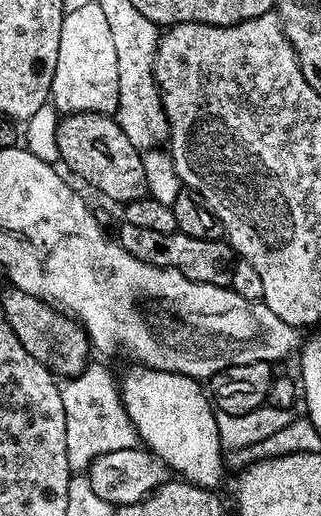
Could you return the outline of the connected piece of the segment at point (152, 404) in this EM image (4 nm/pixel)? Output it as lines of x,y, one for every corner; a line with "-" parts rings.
130,367
123,377
120,377
120,392
122,403
128,411
128,419
138,432
139,442
149,449
154,456
159,457
166,464
167,470
174,469
179,478
189,481
192,485
199,485
202,489
211,491
219,487
218,480
222,477
222,461
224,465
224,453
220,448
218,440
218,421
212,402
204,392
197,380
185,377
179,373
169,373
159,369
148,369
145,367

